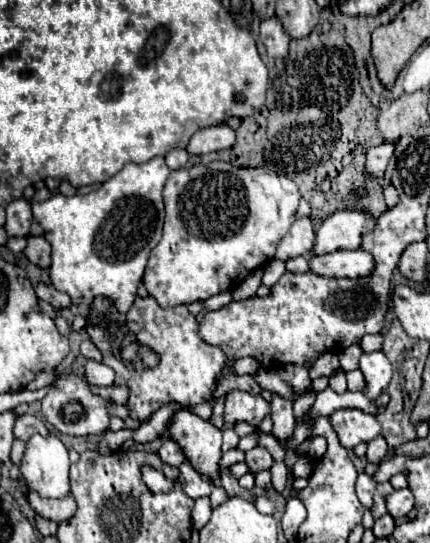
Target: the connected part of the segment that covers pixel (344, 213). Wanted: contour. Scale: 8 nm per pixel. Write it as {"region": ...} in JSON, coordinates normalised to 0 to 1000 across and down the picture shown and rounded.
{"region":[[[802,383],[802,387],[774,390],[737,420],[737,438],[723,468],[760,468],[788,457],[830,460],[840,453],[849,413],[858,405],[867,405],[858,387]]]}

